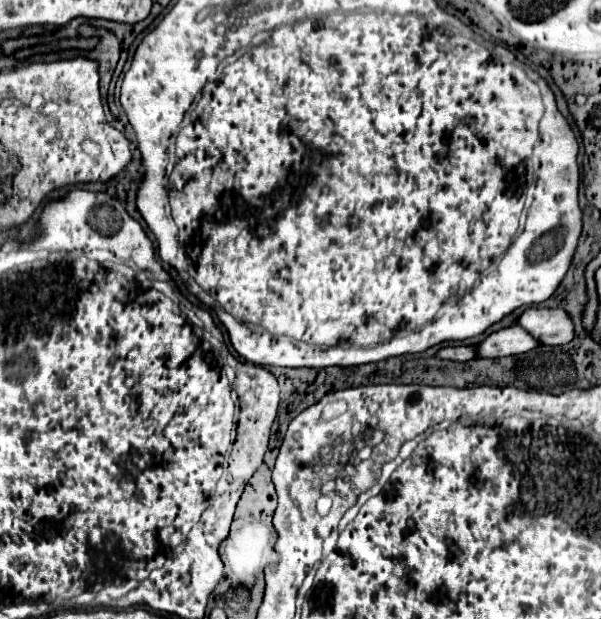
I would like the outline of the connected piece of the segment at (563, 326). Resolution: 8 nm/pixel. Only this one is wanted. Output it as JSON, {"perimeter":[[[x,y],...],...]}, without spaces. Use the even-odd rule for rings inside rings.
{"perimeter":[[[528,308],[516,324],[530,332],[540,344],[548,346],[568,344],[574,338],[572,320],[560,308]]]}

